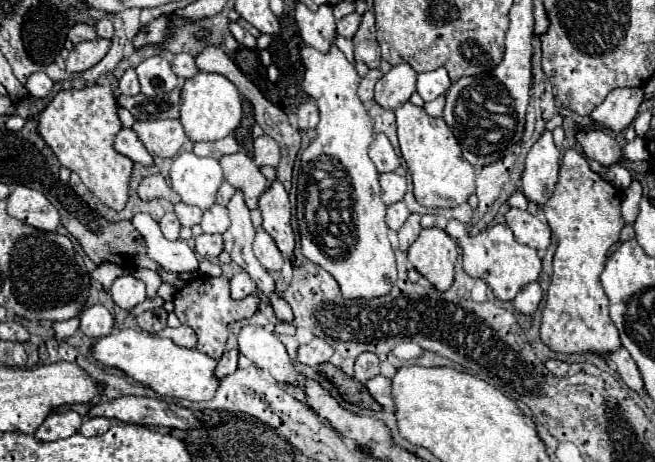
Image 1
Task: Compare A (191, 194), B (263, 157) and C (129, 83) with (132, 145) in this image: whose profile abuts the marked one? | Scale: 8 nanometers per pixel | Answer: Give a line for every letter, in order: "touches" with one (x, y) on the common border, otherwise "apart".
A: apart
B: apart
C: apart

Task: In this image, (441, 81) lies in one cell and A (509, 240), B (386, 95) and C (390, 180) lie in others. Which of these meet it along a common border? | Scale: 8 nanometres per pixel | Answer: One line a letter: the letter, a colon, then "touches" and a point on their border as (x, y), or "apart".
A: apart
B: touches (415, 81)
C: apart

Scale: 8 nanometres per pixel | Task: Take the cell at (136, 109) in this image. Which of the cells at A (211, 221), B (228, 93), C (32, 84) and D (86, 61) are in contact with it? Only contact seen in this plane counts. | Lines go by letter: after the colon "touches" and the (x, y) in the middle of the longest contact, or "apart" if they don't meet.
A: apart
B: touches (179, 102)
C: apart
D: apart

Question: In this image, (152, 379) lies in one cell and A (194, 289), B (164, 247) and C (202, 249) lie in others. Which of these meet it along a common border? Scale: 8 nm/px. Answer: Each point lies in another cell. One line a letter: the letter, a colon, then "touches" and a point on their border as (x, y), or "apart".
A: touches (206, 354)
B: apart
C: apart

